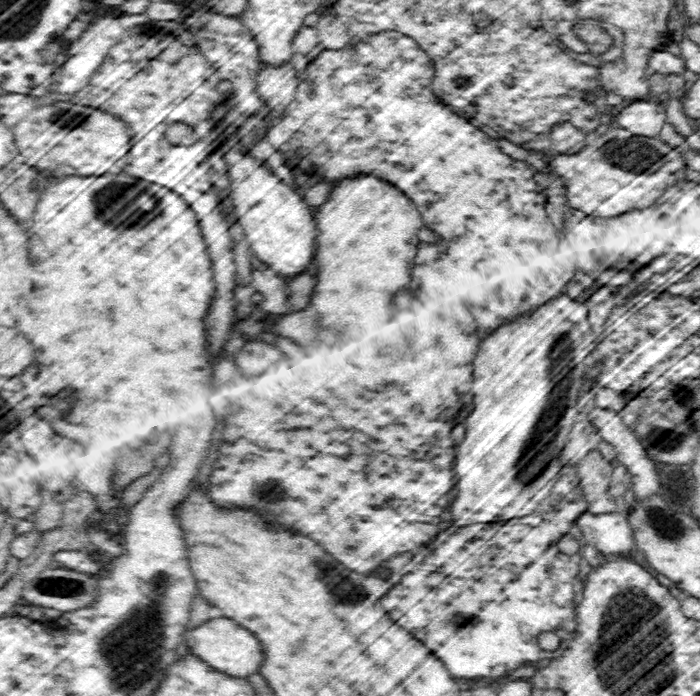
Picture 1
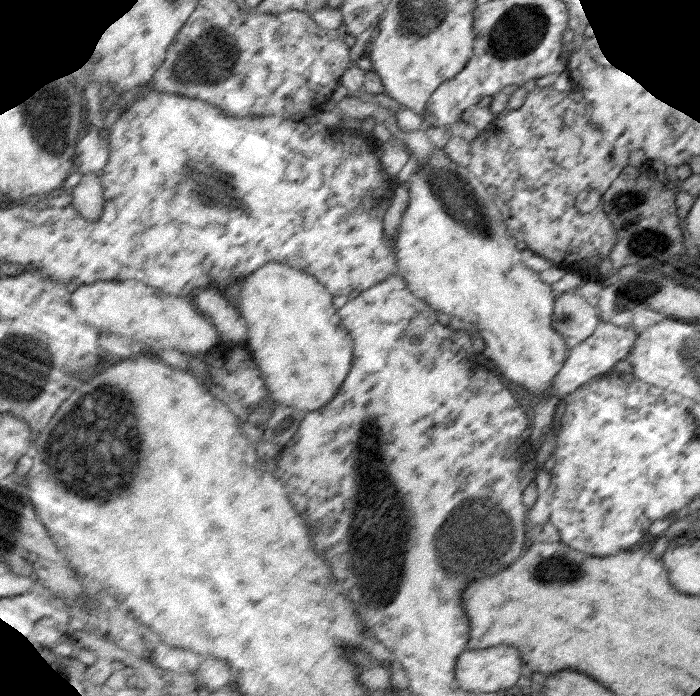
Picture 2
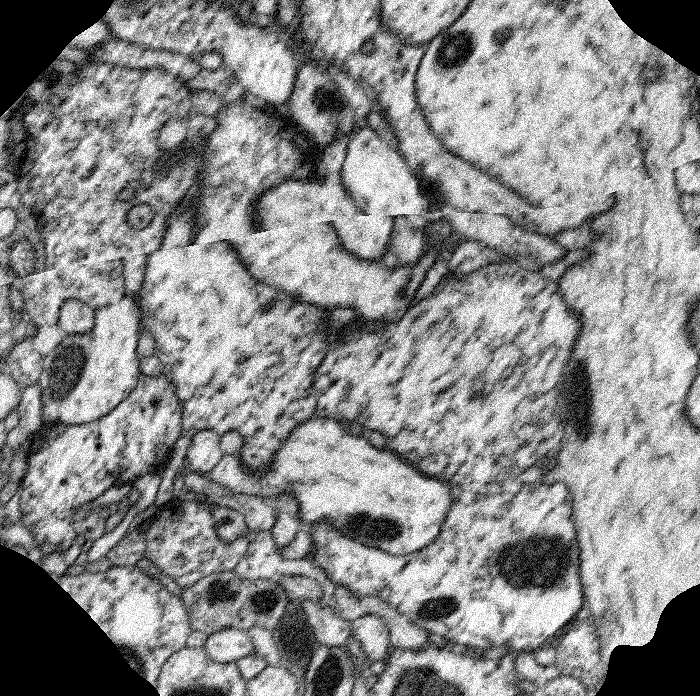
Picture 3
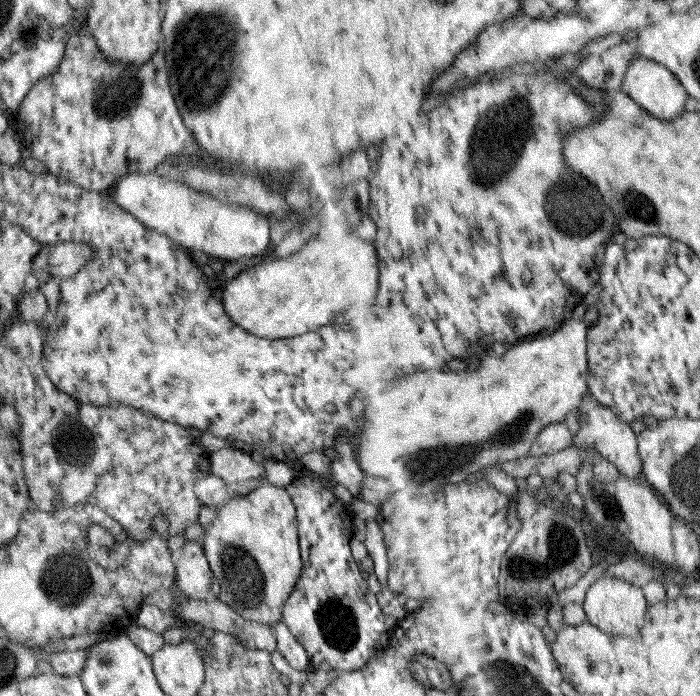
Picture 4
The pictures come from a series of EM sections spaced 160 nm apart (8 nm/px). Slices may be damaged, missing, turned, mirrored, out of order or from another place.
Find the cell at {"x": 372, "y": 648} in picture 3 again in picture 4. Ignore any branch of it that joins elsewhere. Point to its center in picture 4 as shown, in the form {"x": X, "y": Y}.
{"x": 616, "y": 442}

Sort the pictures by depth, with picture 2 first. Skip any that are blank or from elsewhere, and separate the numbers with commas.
2, 4, 1, 3

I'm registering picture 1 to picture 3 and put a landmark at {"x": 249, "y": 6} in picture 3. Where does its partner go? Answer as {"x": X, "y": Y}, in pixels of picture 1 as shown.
{"x": 234, "y": 9}

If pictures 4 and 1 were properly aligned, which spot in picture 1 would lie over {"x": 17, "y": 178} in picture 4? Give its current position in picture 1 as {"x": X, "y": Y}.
{"x": 203, "y": 18}

